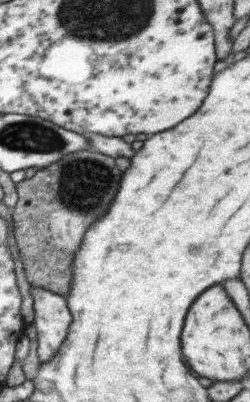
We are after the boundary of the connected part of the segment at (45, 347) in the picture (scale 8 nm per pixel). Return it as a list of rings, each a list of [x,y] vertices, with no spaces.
[[[32,287],[35,320],[32,325],[37,329],[38,356],[41,364],[58,353],[61,343],[69,333],[73,316],[66,298],[41,287]]]

